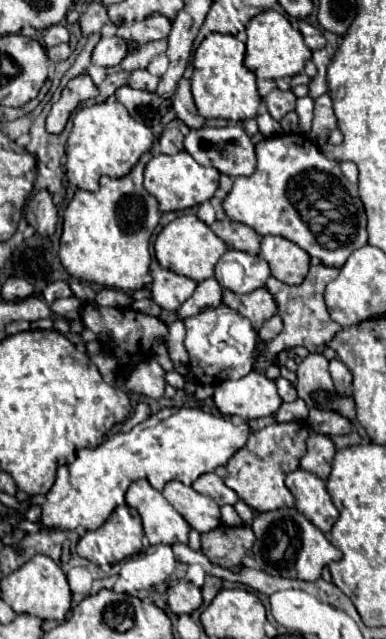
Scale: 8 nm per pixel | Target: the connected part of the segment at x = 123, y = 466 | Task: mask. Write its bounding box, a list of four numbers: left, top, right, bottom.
[42,407,250,529]

